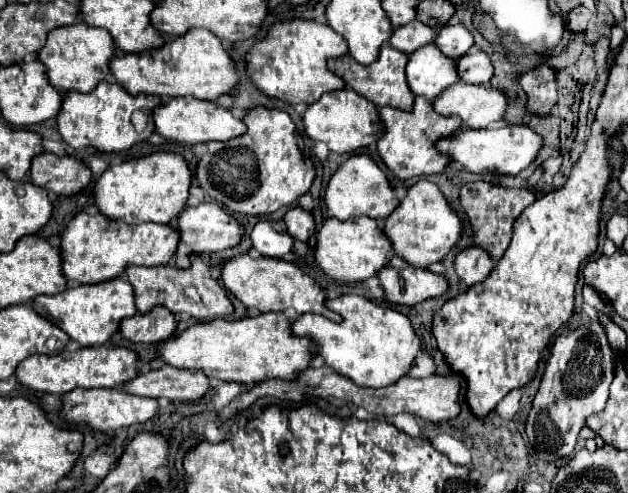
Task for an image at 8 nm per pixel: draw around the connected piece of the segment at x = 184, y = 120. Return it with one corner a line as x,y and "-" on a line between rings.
177,97
171,103
157,107
153,111
153,119
155,119
155,131
159,135
171,141
185,143
185,145
197,145
197,143
209,143
209,141
229,141
233,137
245,135
247,131
245,123
233,117
231,109
225,109
213,101
203,101
195,97

